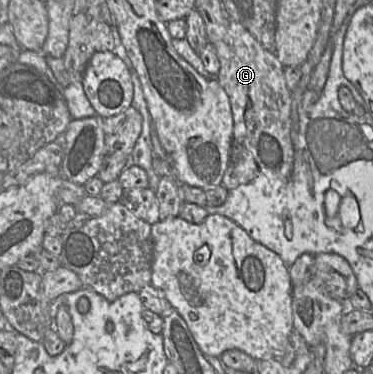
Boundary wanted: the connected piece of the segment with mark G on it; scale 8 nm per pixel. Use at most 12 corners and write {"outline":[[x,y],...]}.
{"outline":[[230,19],[213,44],[233,139],[222,185],[287,180],[285,67]]}

